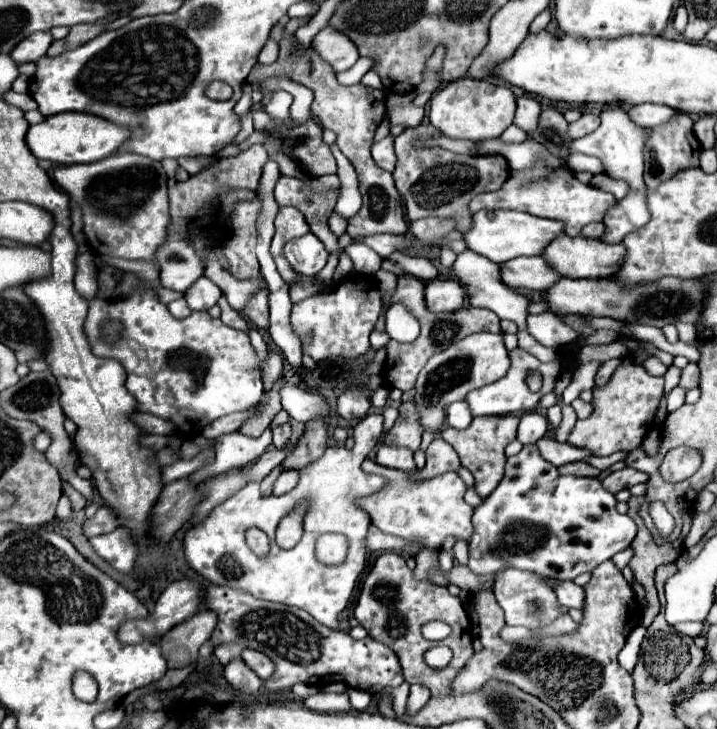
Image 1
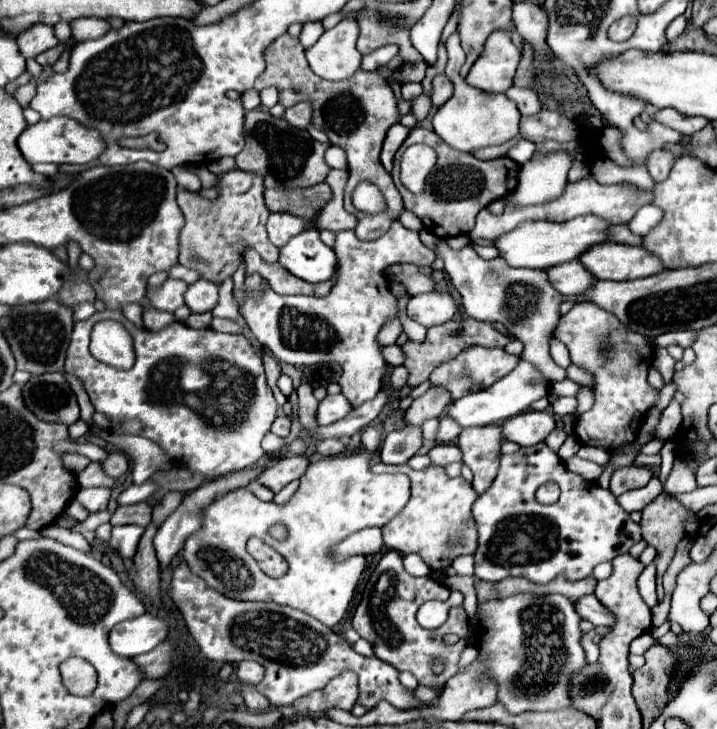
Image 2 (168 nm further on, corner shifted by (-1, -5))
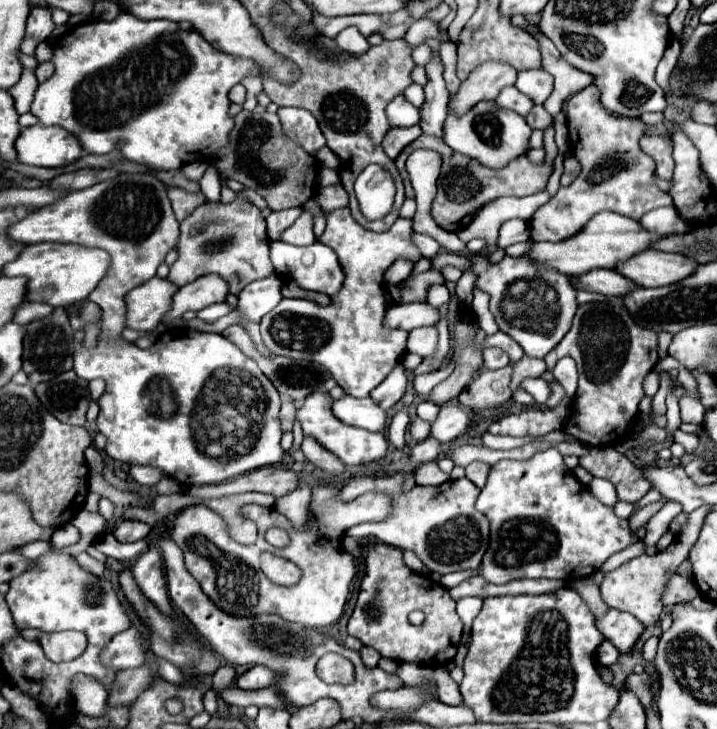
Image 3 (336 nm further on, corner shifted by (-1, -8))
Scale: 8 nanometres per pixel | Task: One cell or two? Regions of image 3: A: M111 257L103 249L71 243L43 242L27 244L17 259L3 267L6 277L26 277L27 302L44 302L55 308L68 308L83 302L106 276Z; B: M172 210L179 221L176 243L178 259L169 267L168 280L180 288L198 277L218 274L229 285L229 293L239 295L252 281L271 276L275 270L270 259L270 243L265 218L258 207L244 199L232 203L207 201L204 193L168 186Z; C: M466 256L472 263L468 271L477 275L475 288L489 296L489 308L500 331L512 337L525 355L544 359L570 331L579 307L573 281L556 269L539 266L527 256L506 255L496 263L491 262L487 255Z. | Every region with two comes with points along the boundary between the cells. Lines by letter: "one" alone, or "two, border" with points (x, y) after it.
A: one
B: two, border (206, 199), (193, 210), (179, 222)
C: one

